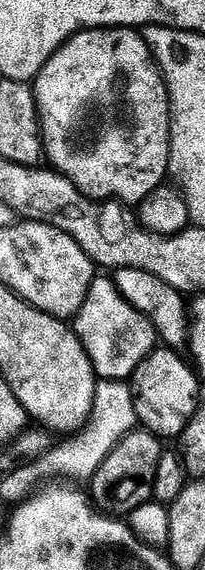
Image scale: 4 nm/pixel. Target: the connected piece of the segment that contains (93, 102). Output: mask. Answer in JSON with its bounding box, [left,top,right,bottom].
[32,27,169,205]

